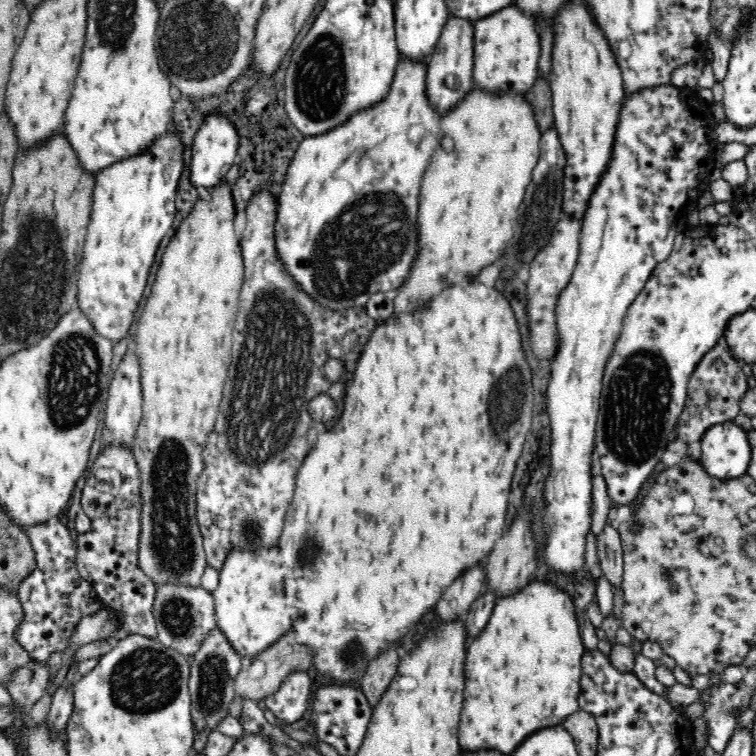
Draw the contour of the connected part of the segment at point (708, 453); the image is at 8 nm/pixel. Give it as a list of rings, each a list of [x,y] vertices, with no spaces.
[[[733,421],[712,425],[696,448],[696,455],[710,476],[738,478],[750,466],[752,451],[748,433]]]

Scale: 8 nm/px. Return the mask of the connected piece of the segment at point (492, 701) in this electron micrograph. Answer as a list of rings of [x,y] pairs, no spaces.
[[[548,577],[540,580],[540,578],[530,579],[524,586],[520,587],[520,590],[514,592],[514,594],[507,594],[501,596],[494,606],[494,612],[486,624],[486,628],[470,642],[468,646],[468,654],[466,654],[466,700],[464,700],[464,706],[462,706],[462,712],[460,712],[460,732],[458,736],[460,738],[459,744],[462,752],[468,752],[468,750],[480,750],[482,748],[498,748],[500,752],[506,752],[510,754],[524,738],[526,738],[526,732],[532,734],[534,730],[542,730],[542,728],[554,727],[561,725],[564,719],[570,714],[574,714],[580,710],[578,704],[578,693],[580,692],[580,675],[581,666],[580,659],[582,651],[585,649],[576,612],[574,611],[574,600],[572,596],[561,588],[554,580],[548,580]]]

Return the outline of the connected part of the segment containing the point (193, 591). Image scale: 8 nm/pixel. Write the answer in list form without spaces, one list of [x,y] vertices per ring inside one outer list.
[[[156,583],[152,614],[157,628],[156,640],[186,657],[194,655],[204,635],[217,626],[214,597],[201,584],[194,587],[188,583]]]

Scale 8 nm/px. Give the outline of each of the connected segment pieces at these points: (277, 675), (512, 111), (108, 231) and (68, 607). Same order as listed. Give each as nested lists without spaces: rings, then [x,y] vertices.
[[[290,627],[276,642],[257,652],[256,655],[241,656],[241,669],[234,679],[235,691],[241,698],[264,699],[266,695],[272,694],[278,688],[282,679],[292,669],[303,671],[310,668],[312,658],[314,658],[314,648],[298,643],[294,629]]]
[[[474,86],[450,112],[446,111],[441,118],[442,124],[438,131],[440,138],[448,138],[452,140],[452,148],[444,148],[444,144],[439,142],[438,148],[434,150],[434,156],[430,159],[430,164],[425,170],[422,177],[421,192],[419,196],[419,210],[418,210],[418,230],[420,230],[420,256],[412,268],[412,274],[410,274],[410,280],[402,286],[398,298],[396,298],[396,312],[404,312],[408,308],[416,308],[416,304],[424,298],[430,298],[432,294],[438,294],[442,292],[450,282],[458,280],[460,276],[468,276],[472,272],[478,272],[480,268],[492,264],[502,250],[506,250],[508,242],[512,240],[514,236],[514,224],[516,224],[516,214],[518,214],[518,208],[522,204],[522,198],[524,198],[524,190],[530,182],[530,172],[534,170],[536,162],[538,162],[538,156],[540,156],[540,128],[538,128],[538,121],[534,116],[534,107],[530,106],[530,102],[522,96],[496,96],[494,91],[486,92],[478,86]]]
[[[170,124],[170,127],[153,138],[138,155],[128,155],[125,159],[118,159],[96,174],[88,230],[79,265],[77,302],[96,331],[114,343],[122,340],[122,336],[130,328],[134,320],[134,312],[142,302],[144,286],[148,280],[150,267],[154,264],[156,251],[160,248],[160,240],[163,240],[168,230],[172,230],[176,214],[177,186],[183,170],[182,133],[178,127]]]
[[[56,519],[48,520],[31,524],[26,531],[36,551],[36,570],[26,576],[17,593],[22,618],[15,628],[14,638],[30,659],[46,661],[51,652],[61,652],[67,645],[68,637],[83,614],[102,612],[104,607],[92,585],[82,579],[75,568],[77,546],[68,535],[66,525]]]

